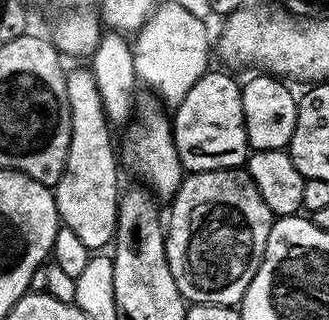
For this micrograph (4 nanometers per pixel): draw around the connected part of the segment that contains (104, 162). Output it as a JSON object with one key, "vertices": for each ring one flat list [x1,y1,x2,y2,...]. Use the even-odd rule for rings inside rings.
{"vertices":[[92,68,69,69,65,75,67,103,71,107,71,143,65,160,65,170,55,186,57,215,64,228,75,231,79,240,91,251,101,251,114,240,117,231,117,165,119,153,109,134,111,122,105,114,99,87]]}

